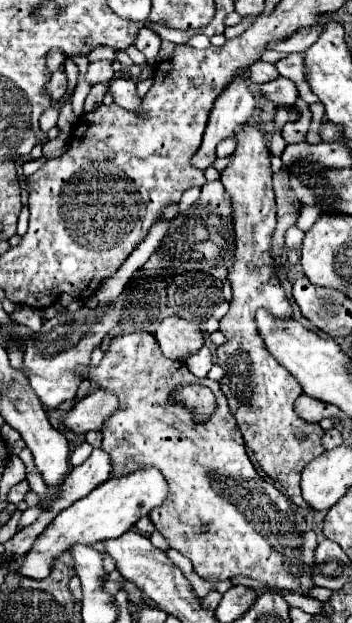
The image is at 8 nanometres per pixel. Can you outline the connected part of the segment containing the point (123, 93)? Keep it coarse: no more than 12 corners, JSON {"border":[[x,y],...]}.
{"border":[[116,79],[108,89],[126,111],[142,111],[132,79]]}

